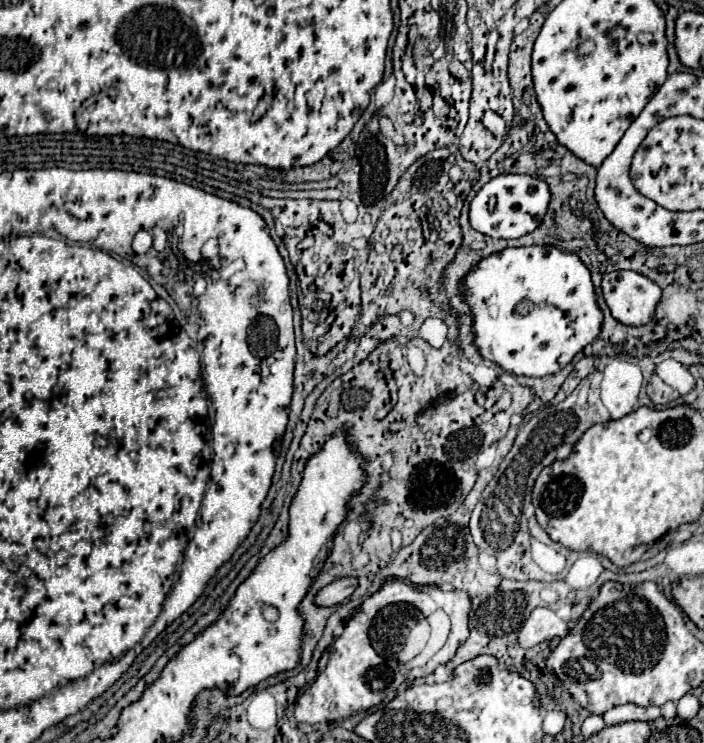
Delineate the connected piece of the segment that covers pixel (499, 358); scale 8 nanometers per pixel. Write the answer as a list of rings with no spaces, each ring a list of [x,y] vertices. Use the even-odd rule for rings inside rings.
[[[554,246],[506,248],[484,258],[466,276],[466,300],[474,312],[472,330],[476,334],[480,354],[512,374],[540,378],[562,370],[578,352],[598,338],[604,322],[604,314],[596,302],[590,270],[582,264],[578,254],[564,252]]]

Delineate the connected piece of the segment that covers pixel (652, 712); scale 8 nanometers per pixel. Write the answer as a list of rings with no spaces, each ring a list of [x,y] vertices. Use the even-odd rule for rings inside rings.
[[[622,704],[622,706],[614,706],[608,712],[604,712],[604,722],[606,726],[616,726],[616,724],[624,724],[624,722],[652,722],[660,716],[660,708],[658,706],[634,706],[634,704]]]

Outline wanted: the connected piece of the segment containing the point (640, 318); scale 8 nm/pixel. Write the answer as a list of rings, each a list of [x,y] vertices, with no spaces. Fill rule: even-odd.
[[[630,270],[606,274],[602,280],[602,292],[612,316],[630,326],[646,324],[662,296],[652,280]]]

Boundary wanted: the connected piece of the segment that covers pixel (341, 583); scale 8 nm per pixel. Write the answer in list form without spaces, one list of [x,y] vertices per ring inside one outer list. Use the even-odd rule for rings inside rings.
[[[338,578],[332,584],[324,586],[316,594],[316,604],[318,606],[334,606],[342,604],[346,598],[352,596],[352,592],[358,588],[358,578]]]

